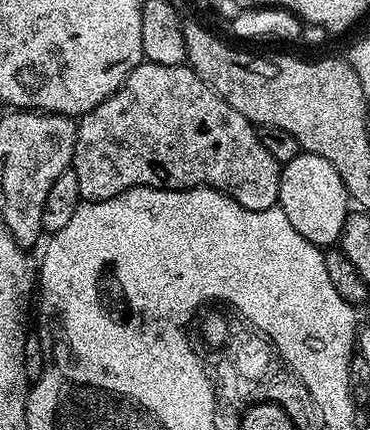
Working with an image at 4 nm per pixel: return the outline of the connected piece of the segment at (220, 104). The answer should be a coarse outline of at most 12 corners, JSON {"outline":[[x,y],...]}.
{"outline":[[187,64],[80,115],[86,202],[136,186],[278,205],[281,166]]}

